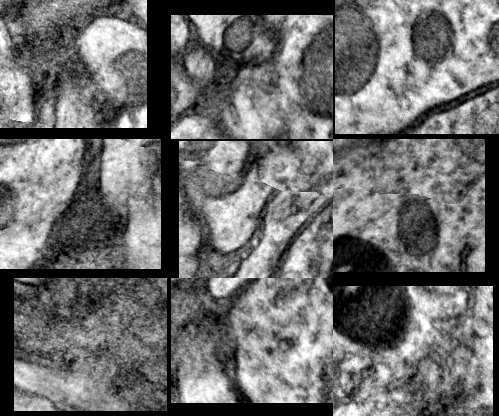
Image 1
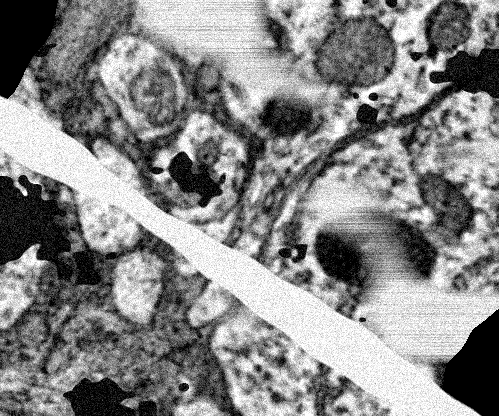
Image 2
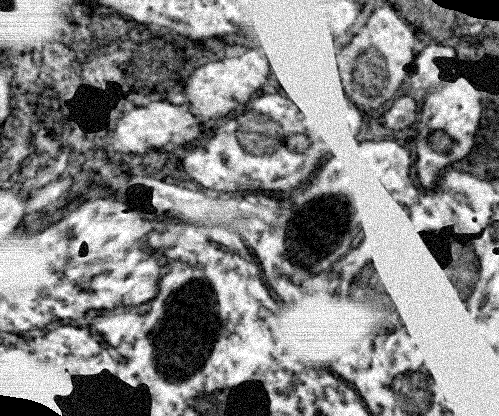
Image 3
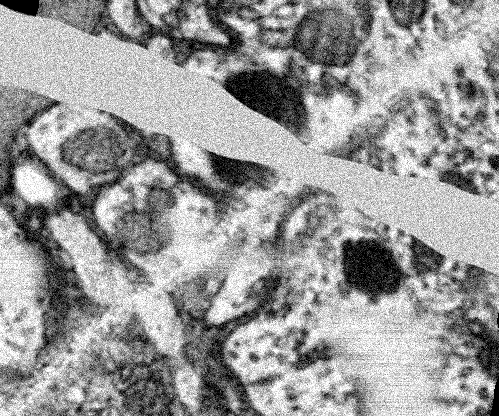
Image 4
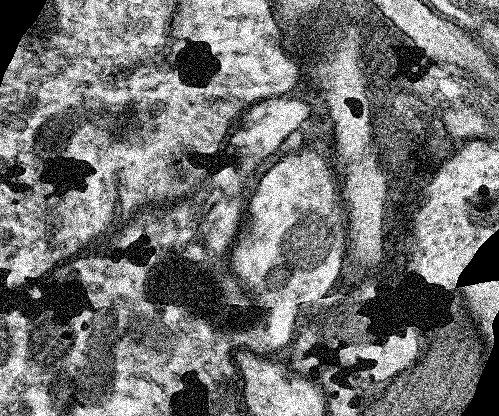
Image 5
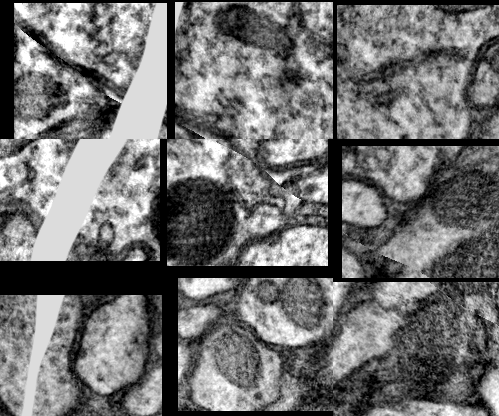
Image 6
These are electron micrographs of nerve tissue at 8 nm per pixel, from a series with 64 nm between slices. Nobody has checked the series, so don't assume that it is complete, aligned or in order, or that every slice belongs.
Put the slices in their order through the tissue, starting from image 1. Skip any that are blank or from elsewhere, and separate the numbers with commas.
1, 2, 3, 4, 5, 6

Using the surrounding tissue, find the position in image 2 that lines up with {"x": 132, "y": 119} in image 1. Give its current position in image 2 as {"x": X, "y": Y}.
{"x": 171, "y": 150}

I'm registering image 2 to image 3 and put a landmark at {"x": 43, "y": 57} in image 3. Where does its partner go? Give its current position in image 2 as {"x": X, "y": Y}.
{"x": 50, "y": 390}

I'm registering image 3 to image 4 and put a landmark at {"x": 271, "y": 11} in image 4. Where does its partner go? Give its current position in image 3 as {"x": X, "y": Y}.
{"x": 460, "y": 218}

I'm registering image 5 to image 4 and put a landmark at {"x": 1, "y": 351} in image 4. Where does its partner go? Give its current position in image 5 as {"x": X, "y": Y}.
{"x": 487, "y": 163}

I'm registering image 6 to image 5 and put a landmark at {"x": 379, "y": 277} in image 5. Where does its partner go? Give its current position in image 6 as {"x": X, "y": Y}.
{"x": 311, "y": 392}

